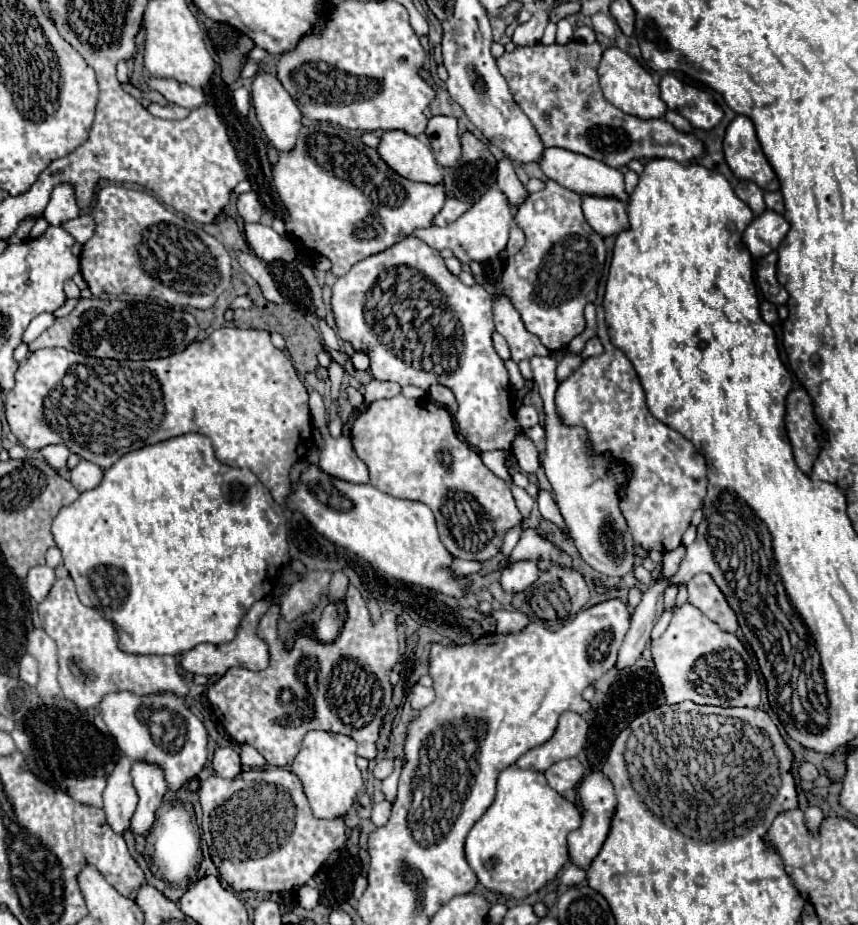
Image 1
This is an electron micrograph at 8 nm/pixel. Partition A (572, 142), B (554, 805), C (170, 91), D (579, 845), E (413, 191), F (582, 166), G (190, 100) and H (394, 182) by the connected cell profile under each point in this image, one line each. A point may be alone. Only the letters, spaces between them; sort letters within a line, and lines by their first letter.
A
B
C G
D
E H
F

